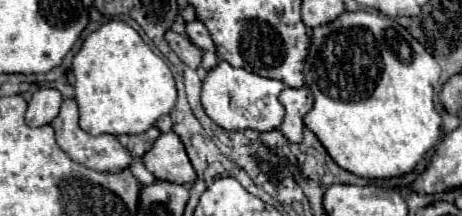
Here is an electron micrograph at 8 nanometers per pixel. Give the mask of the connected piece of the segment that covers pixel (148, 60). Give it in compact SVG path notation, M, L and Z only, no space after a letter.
M110 20L92 32L72 60L80 126L92 134L142 134L176 104L176 84L168 64L150 50L134 28Z

